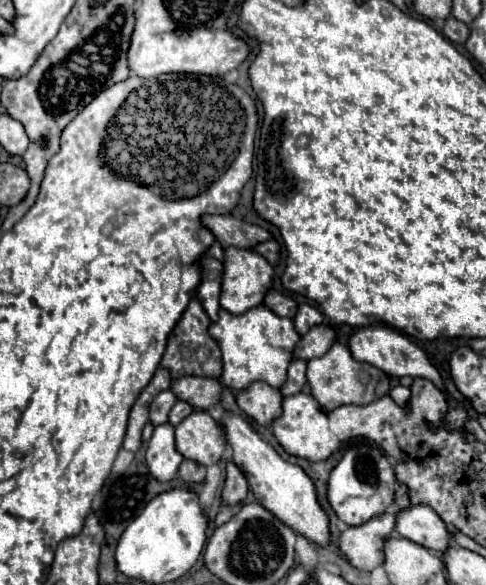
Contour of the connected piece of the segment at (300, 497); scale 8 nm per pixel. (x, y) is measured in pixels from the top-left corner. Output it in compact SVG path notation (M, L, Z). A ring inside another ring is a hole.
M228 412L220 420L220 424L224 426L226 438L228 438L230 446L234 448L232 460L246 476L256 500L266 510L270 510L280 522L284 522L288 528L292 528L296 534L302 534L304 538L308 538L310 542L314 542L318 546L328 546L330 544L330 518L318 502L318 494L316 494L316 486L314 486L312 478L300 466L282 460L280 454L272 446L268 446L250 428L250 424L242 416Z

